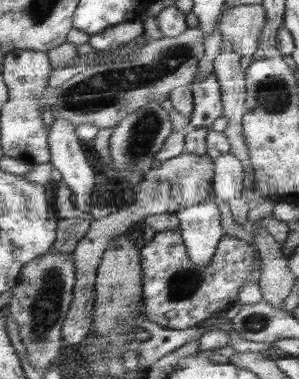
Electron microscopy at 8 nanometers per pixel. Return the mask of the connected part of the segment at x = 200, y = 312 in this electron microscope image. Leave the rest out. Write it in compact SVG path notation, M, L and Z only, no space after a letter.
M181 228L156 233L140 250L143 301L149 318L166 331L195 328L198 323L226 312L239 301L244 281L260 281L262 277L261 253L256 241L250 244L228 234L222 236L207 266L197 266L192 261Z

